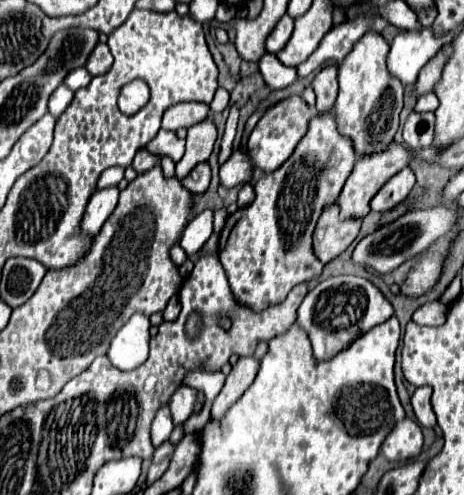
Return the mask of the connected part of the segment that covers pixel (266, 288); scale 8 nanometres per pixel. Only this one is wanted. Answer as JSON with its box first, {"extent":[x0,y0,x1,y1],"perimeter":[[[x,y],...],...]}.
{"extent":[218,112,356,312],"perimeter":[[[334,112],[318,114],[294,154],[278,170],[256,182],[254,202],[228,216],[220,232],[218,254],[240,306],[260,312],[280,304],[296,284],[310,282],[322,274],[324,266],[312,250],[314,226],[322,210],[336,202],[354,162],[356,152],[352,142],[338,134]]]}

